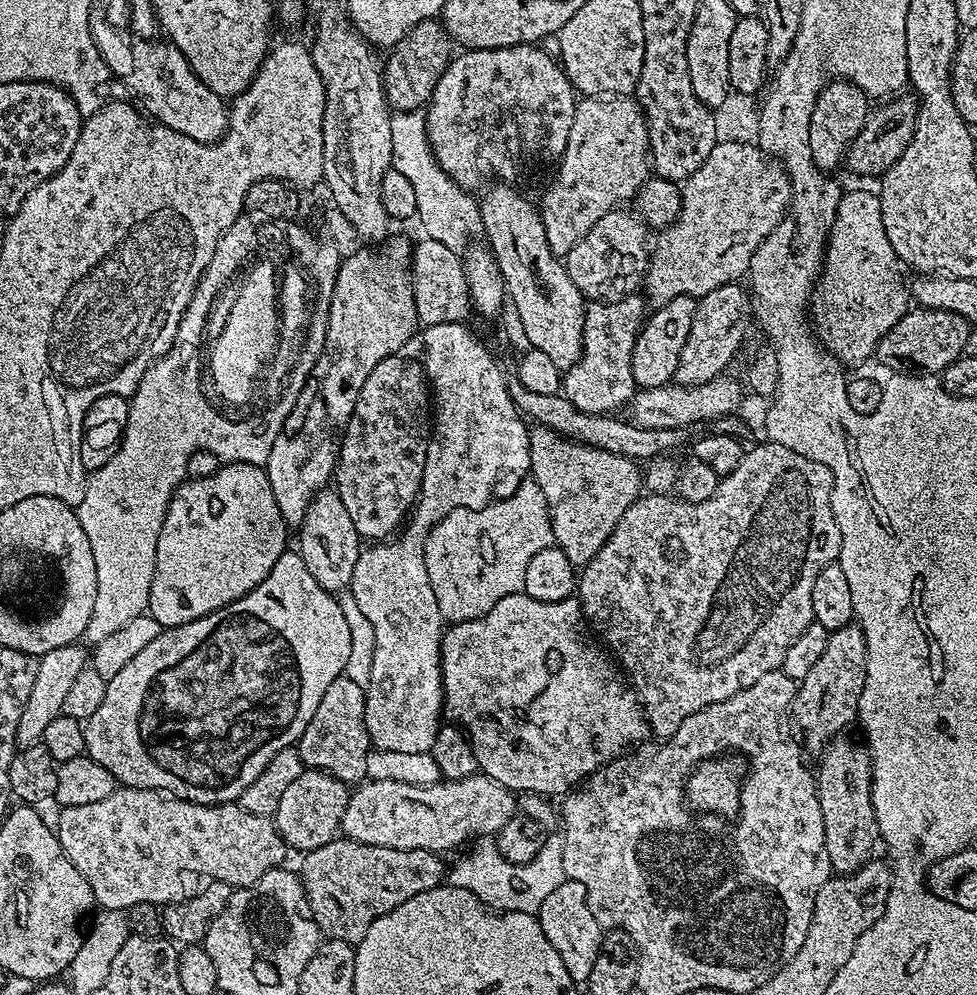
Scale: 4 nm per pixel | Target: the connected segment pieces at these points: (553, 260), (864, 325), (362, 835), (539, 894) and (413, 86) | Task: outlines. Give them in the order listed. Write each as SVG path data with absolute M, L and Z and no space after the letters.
M496 182L483 189L484 197L479 197L480 222L482 236L487 247L496 259L500 275L504 277L504 290L507 299L518 310L518 318L522 318L522 330L526 330L526 338L530 338L530 348L543 350L561 370L567 370L578 362L582 354L584 341L584 309L586 301L578 286L570 282L570 274L565 261L550 250L546 242L546 226L542 226L537 205L531 204L522 193L508 182Z
M848 192L840 197L836 211L836 222L828 235L828 246L820 279L811 293L812 320L816 323L815 335L819 343L827 348L841 364L851 366L863 360L873 359L881 338L910 311L910 288L900 277L901 261L896 259L894 246L886 238L886 226L882 226L880 197L872 192Z
M483 774L435 784L368 780L349 795L340 832L347 839L366 846L390 846L398 850L445 854L451 848L458 847L463 840L495 837L506 822L510 822L517 807L518 800L511 788Z
M559 835L549 836L530 864L511 864L492 842L480 842L473 852L468 852L456 865L449 867L446 880L451 887L468 890L489 908L498 912L539 913L542 902L566 879L562 866L563 839Z
M439 19L418 22L418 26L414 26L414 30L405 34L387 53L388 61L383 61L384 97L387 98L389 105L396 112L414 112L423 109L432 99L438 86L438 78L442 78L453 55L453 41Z

